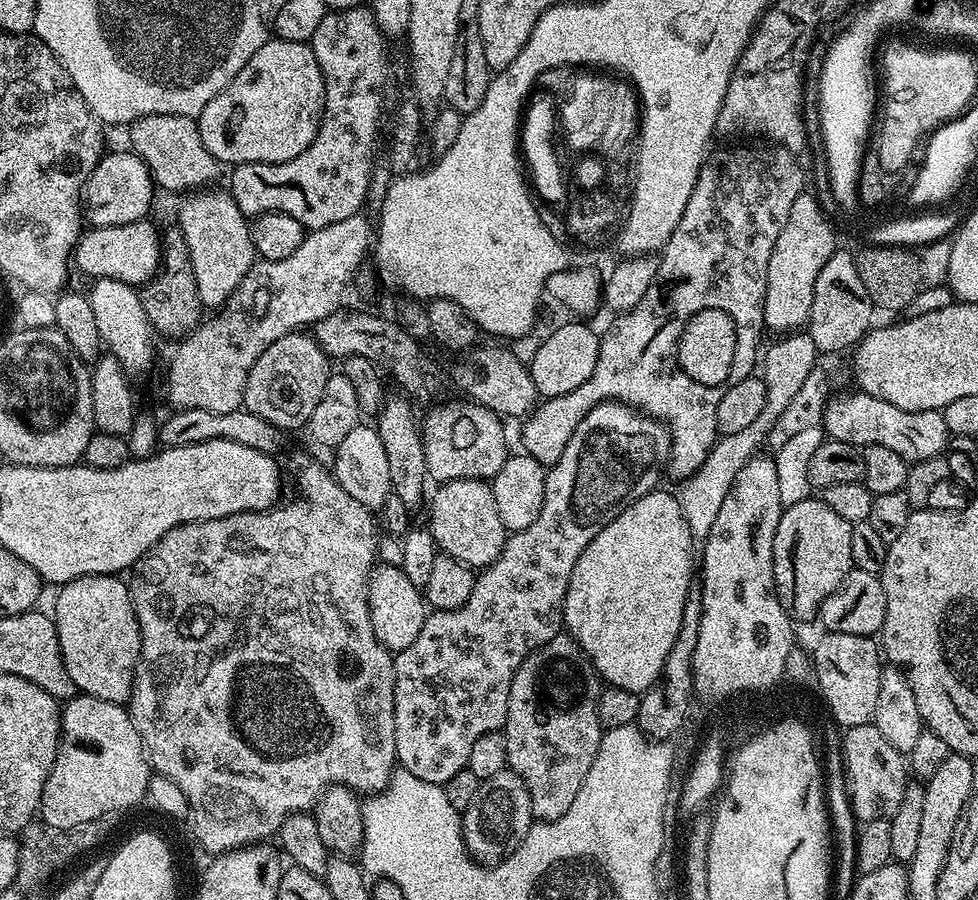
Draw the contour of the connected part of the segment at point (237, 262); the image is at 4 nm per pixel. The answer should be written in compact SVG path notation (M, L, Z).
M231 191L206 193L196 192L183 199L185 201L178 210L177 227L190 252L201 305L216 310L227 303L258 257L249 217L234 202Z

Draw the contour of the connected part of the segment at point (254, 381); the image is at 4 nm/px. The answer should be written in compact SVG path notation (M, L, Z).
M304 330L288 332L278 342L270 342L246 378L243 407L281 430L303 429L307 425L318 402L322 402L330 375L330 357L306 333Z

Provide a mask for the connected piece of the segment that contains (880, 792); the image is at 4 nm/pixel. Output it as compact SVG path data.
M875 723L863 724L847 729L843 733L842 743L844 746L844 770L848 782L848 795L852 802L852 814L857 821L866 820L891 820L892 815L898 810L902 802L902 794L910 783L910 772L906 767L905 753L894 750L890 742L886 742L882 730L878 730Z

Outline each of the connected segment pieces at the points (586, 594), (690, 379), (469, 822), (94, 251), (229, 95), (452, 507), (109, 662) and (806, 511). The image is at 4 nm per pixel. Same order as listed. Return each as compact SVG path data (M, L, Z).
M657 490L638 498L638 502L626 506L626 510L622 510L622 514L614 518L614 522L607 524L590 542L590 546L586 546L586 550L582 550L582 558L574 562L574 570L570 574L570 586L566 586L563 627L567 635L576 640L581 650L588 655L588 661L596 667L596 673L600 675L605 685L642 694L660 679L662 666L666 662L666 654L670 654L670 646L674 646L674 638L678 638L678 626L682 626L682 610L686 606L688 588L694 583L692 544L694 544L694 537L690 526L687 525L687 518L683 514L681 501L675 495L672 497L668 492Z
M764 146L768 148L732 148L729 152L716 152L705 159L704 165L700 168L700 173L696 179L696 185L694 190L690 194L690 202L686 202L686 210L682 210L682 218L678 218L678 226L674 226L674 234L670 239L668 239L667 244L664 245L662 251L659 253L658 259L660 265L658 270L654 274L654 282L650 282L650 290L646 290L646 295L642 297L642 302L638 302L638 306L634 306L634 310L629 312L619 313L615 317L616 320L612 325L609 326L605 332L602 332L600 336L600 349L598 350L598 362L594 362L594 374L590 374L590 378L586 378L586 382L582 382L582 386L578 386L578 390L570 390L570 394L562 394L561 396L549 396L543 402L537 403L536 407L528 413L526 419L523 421L524 429L520 432L520 440L524 443L523 451L534 457L539 464L545 466L551 466L558 462L558 458L562 458L562 450L566 450L566 442L570 442L570 434L574 434L574 430L578 430L578 422L582 422L582 418L586 418L586 414L590 414L590 410L594 410L594 406L599 404L607 404L609 402L619 402L622 404L630 404L633 408L639 408L640 411L645 412L648 416L654 417L656 420L660 420L663 424L667 424L671 434L672 434L672 455L666 465L667 471L672 471L672 476L674 479L679 480L679 482L685 482L699 470L703 463L706 462L707 456L711 452L711 448L714 447L718 439L718 433L716 430L716 419L718 418L718 402L722 402L722 394L726 394L726 390L730 390L730 386L738 386L738 382L742 382L746 377L753 375L755 366L758 364L758 354L756 358L756 347L760 344L760 332L765 331L764 327L764 299L766 298L766 270L770 266L770 254L774 250L774 242L778 242L778 234L782 234L782 226L786 226L786 217L790 215L790 206L794 206L794 198L798 198L805 191L804 188L804 176L806 180L806 172L800 169L800 164L793 153L787 152L786 149L779 146Z
M511 770L494 774L494 778L481 780L480 789L468 809L462 813L460 829L468 855L478 863L491 866L500 864L526 838L534 823L530 794Z
M145 218L138 222L126 222L122 226L105 228L89 227L77 240L74 249L74 268L85 272L89 278L104 277L118 282L143 286L160 271L162 267L162 236Z
M270 38L238 70L238 74L221 92L214 94L210 102L200 111L198 123L202 134L202 146L210 150L210 154L221 165L237 164L281 164L290 158L298 158L320 129L320 120L324 117L324 79L318 66L318 58L314 58L311 43L290 42Z
M445 480L436 493L431 493L432 509L428 512L426 527L431 532L437 549L443 555L462 562L473 570L489 568L504 549L506 530L498 518L492 485L487 480Z
M116 574L83 576L59 585L54 619L58 630L58 646L62 650L62 662L66 662L66 674L70 674L77 693L124 706L132 696L136 664L140 660L140 627L134 614L129 585L125 581L123 584L120 579Z
M809 498L781 511L778 530L774 530L774 586L793 621L813 619L822 602L842 586L842 578L852 571L851 529L846 518L834 514L823 498Z

